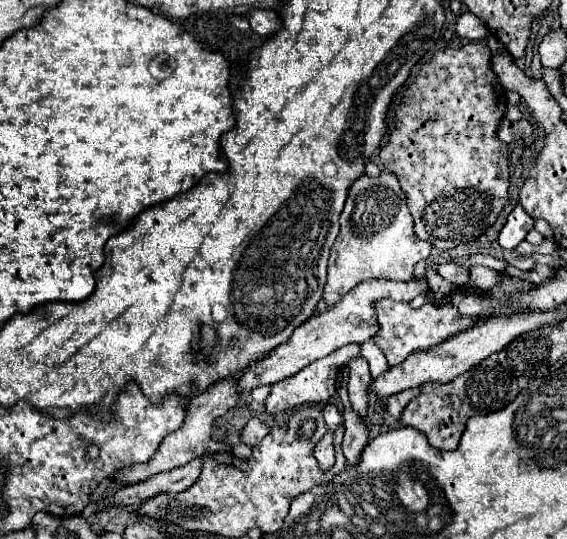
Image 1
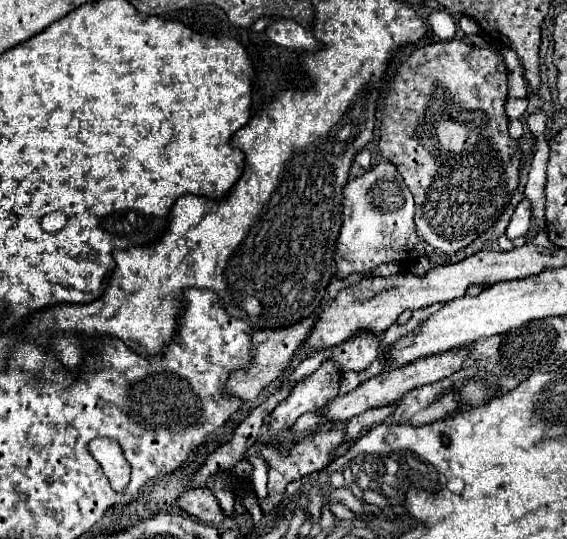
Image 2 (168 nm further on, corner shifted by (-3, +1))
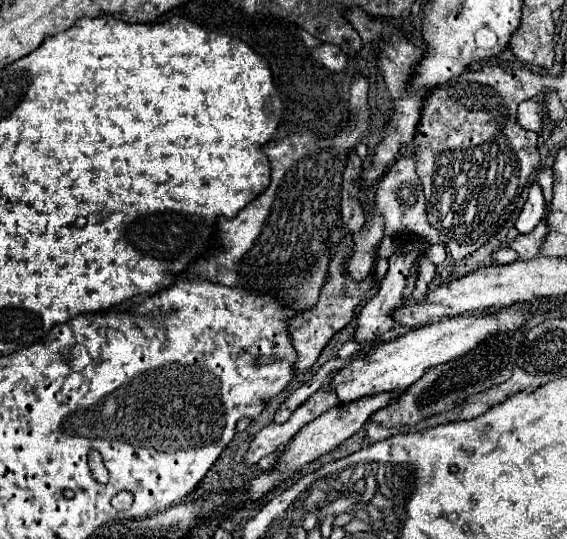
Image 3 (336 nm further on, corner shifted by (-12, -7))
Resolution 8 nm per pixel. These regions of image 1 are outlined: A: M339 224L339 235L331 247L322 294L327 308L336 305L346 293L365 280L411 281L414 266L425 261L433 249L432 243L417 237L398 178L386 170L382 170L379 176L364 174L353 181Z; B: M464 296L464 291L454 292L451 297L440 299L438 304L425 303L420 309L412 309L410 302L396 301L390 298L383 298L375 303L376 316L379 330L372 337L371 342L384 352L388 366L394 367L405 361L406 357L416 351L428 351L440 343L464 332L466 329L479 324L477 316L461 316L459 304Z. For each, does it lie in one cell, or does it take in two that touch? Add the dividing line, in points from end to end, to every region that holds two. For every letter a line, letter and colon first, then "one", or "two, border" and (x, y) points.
A: one
B: one

